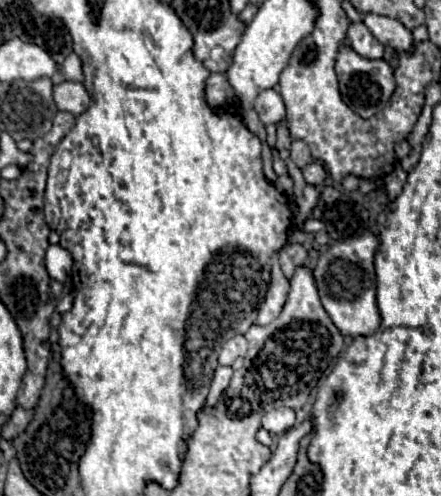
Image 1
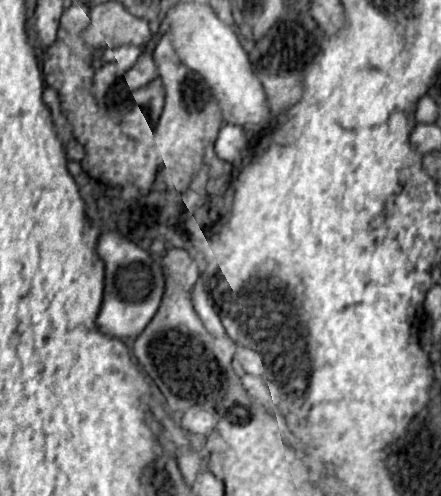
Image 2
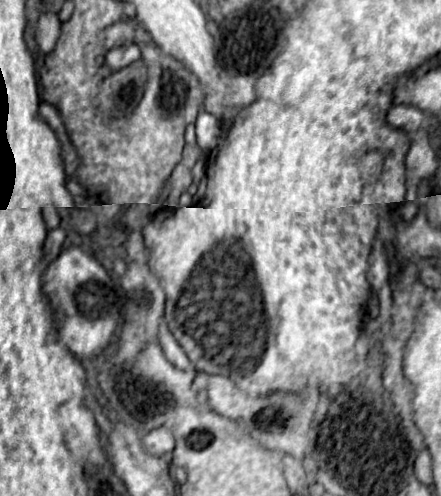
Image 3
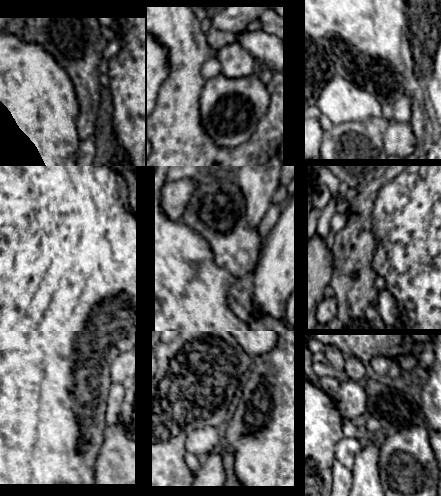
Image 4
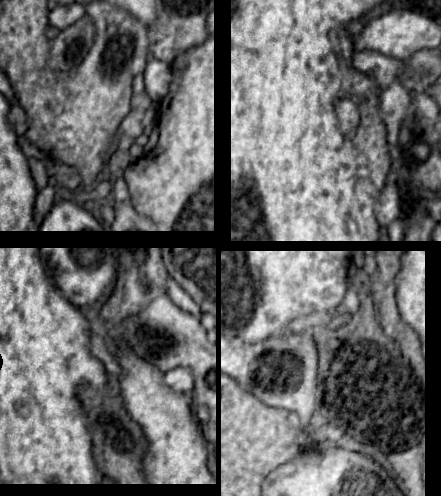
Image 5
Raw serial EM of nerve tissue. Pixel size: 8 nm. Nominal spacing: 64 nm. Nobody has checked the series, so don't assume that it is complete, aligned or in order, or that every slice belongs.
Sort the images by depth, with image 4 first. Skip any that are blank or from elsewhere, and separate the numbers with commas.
4, 1, 2, 3, 5

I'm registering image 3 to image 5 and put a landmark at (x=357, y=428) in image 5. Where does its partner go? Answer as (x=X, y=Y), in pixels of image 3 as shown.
(x=344, y=473)

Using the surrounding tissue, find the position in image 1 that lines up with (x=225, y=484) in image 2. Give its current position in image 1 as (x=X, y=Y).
(x=249, y=477)

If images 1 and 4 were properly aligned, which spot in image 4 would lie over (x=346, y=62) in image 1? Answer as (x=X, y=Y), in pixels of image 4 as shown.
(x=212, y=87)

